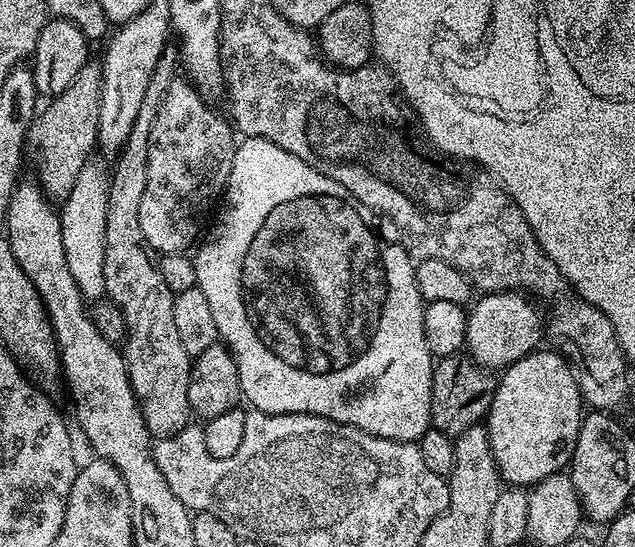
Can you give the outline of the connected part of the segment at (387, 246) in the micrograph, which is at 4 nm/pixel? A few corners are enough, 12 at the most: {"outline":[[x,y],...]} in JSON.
{"outline":[[239,140],[194,255],[243,398],[416,443],[414,260]]}

